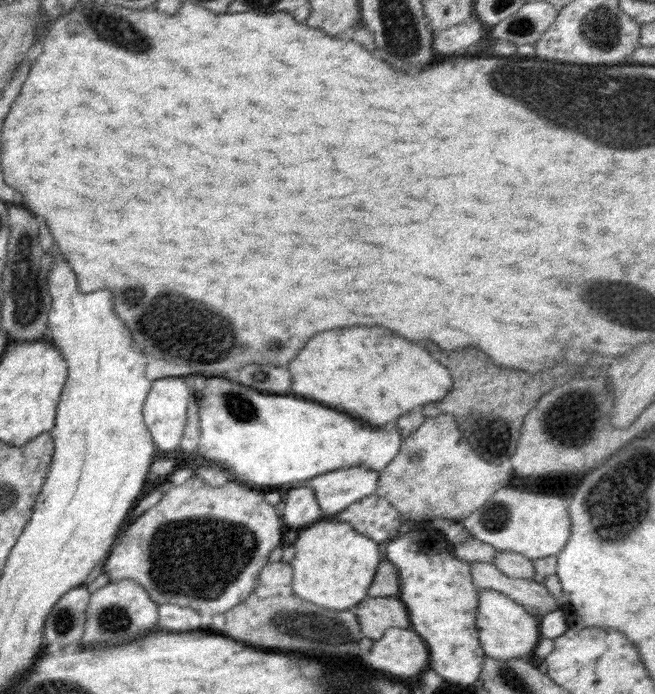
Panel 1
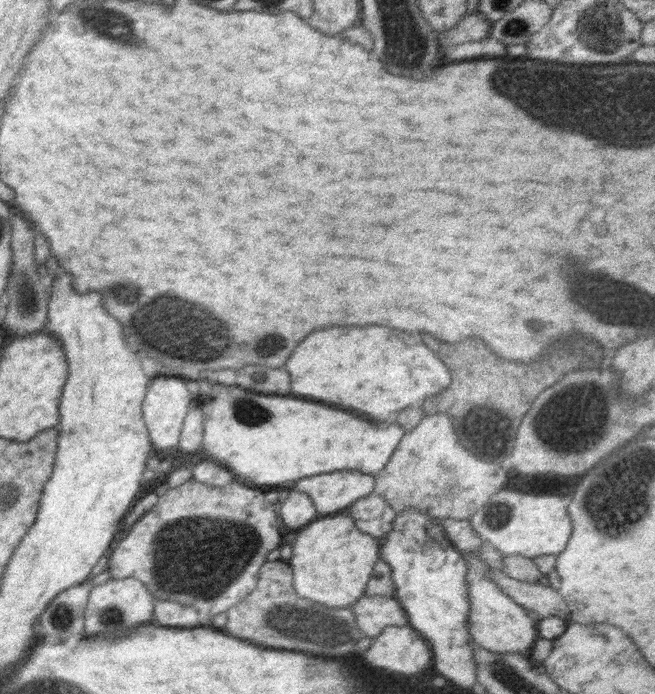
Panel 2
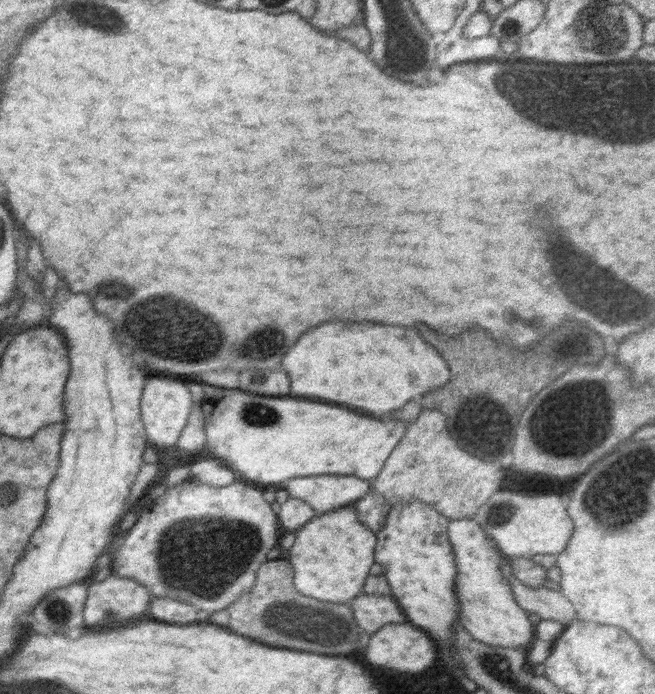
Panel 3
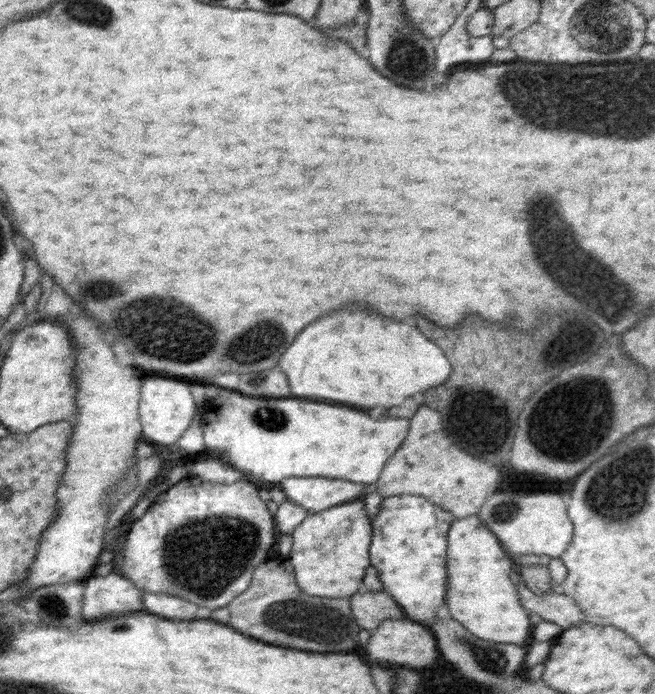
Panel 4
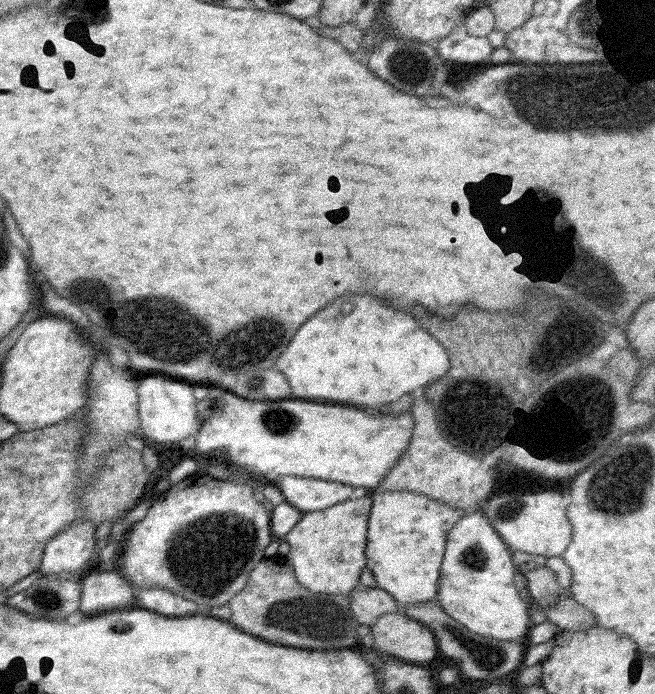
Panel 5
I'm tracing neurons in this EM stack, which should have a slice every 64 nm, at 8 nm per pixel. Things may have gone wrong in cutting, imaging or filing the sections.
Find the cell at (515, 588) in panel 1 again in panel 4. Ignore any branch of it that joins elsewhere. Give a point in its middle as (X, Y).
(562, 610)

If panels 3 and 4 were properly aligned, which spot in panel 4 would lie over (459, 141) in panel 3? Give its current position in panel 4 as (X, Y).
(459, 141)

